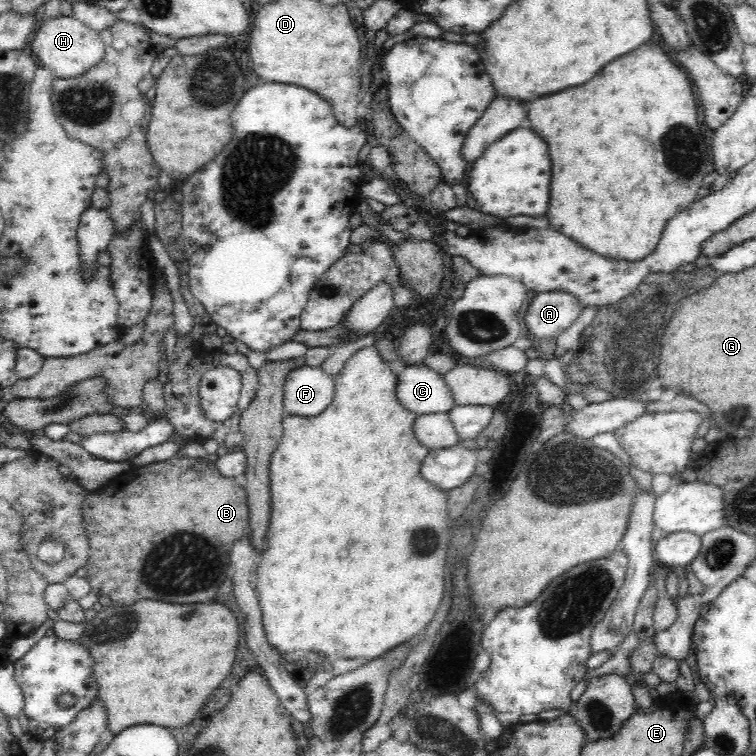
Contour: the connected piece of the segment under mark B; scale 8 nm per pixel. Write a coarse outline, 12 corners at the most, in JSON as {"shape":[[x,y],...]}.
{"shape":[[206,458],[133,465],[81,506],[92,592],[208,602],[246,535]]}

